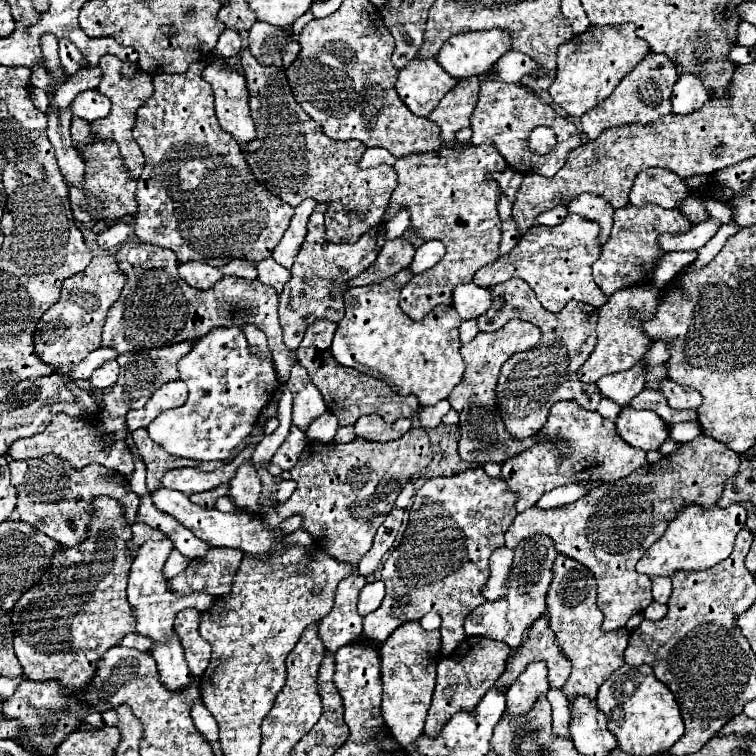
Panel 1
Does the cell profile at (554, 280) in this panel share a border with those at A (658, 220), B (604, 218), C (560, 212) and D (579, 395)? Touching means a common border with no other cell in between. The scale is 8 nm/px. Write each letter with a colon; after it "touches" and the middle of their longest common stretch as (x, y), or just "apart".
A: touches (593, 277)
B: touches (592, 221)
C: touches (554, 224)
D: touches (539, 300)

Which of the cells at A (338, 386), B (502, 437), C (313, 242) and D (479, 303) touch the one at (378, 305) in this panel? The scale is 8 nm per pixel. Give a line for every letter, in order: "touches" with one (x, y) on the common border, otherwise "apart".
A: touches (368, 374)
B: touches (463, 371)
C: touches (344, 306)
D: touches (456, 312)

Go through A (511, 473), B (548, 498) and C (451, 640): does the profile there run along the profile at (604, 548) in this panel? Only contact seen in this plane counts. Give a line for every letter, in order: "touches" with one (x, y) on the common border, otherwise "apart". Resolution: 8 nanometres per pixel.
A: touches (624, 476)
B: touches (568, 502)
C: touches (507, 529)

